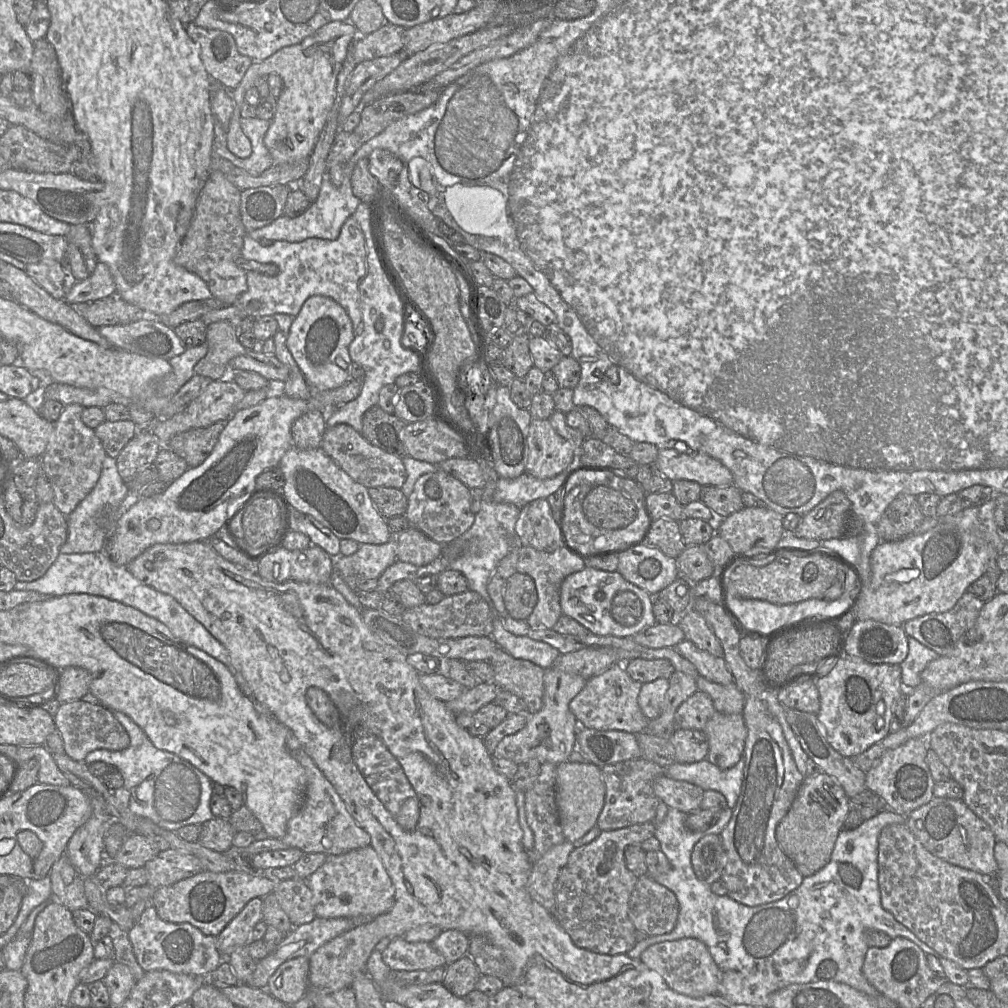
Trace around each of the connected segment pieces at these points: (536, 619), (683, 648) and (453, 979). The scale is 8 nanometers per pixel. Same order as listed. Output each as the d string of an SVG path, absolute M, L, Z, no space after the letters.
M529 546L520 549L517 562L517 572L529 575L535 582L538 601L526 620L529 628L553 629L554 625L562 615L560 606L560 588L564 579L586 567L584 557L578 556L567 546L558 548L553 552L543 552Z
M687 639L677 644L674 649L690 661L698 673L707 680L721 685L734 683L733 676L723 657L713 656Z
M467 954L459 960L446 965L443 985L454 995L465 998L465 996L476 989L480 978L480 972Z

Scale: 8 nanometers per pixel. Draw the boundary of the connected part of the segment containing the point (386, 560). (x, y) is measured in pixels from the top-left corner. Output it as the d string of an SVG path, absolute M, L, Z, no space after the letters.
M396 536L384 544L360 544L359 549L350 556L334 558L334 569L341 575L351 590L356 591L358 583L364 579L378 579L397 559Z

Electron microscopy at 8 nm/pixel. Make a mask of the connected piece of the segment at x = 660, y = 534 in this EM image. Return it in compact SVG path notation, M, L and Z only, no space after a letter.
M666 518L655 519L648 537L648 544L658 548L667 556L677 559L685 549L679 521Z

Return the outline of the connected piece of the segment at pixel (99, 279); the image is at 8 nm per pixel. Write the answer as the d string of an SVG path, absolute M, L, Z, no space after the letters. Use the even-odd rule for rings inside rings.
M98 261L93 273L88 278L77 281L64 300L71 305L78 305L100 300L114 293L116 286L110 270L105 263Z

